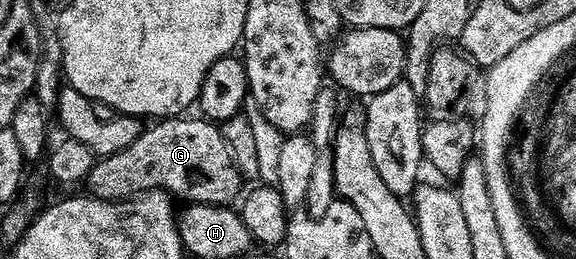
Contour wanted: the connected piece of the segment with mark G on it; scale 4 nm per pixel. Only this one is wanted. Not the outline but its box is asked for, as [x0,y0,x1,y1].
[86,116,242,206]

